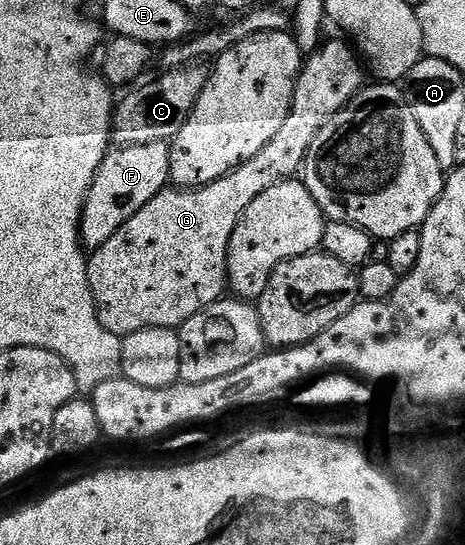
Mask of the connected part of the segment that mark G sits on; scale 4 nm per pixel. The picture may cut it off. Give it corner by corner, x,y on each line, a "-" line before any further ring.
322,41
317,50
304,59
301,71
297,74
297,83
293,93
293,106
283,128
275,132
275,137
264,146
251,160
243,163
238,170
232,170
227,176
215,180
206,186
196,188
166,188
155,196
107,244
88,255
89,283
99,316
99,324
112,334
126,335
131,332
143,332
143,328
181,327
191,316
198,314
213,302
220,302
227,290
229,280
229,245
235,232
235,224
243,216
247,204
255,196
263,196
267,188
280,182
290,181
293,174
302,169
305,157
316,143
317,134
326,129
329,121
340,110
348,106
349,101
366,85
367,78
361,75
362,63
348,41

